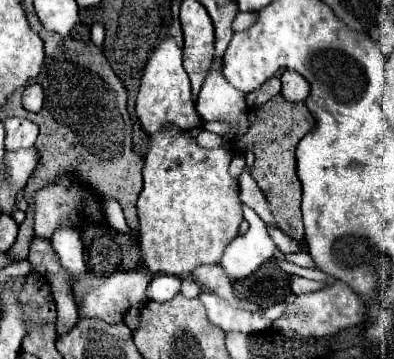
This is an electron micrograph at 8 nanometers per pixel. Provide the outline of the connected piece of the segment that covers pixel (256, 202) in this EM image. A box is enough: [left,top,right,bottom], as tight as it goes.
[238,166,276,226]

